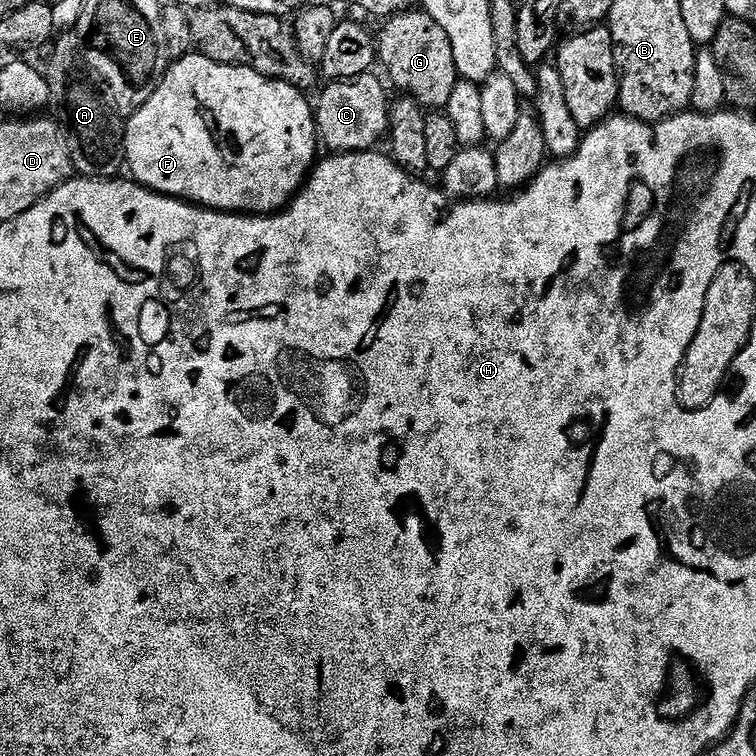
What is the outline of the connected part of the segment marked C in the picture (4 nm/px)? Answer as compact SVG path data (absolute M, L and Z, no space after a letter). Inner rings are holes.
M363 72L358 78L349 80L333 80L327 85L328 89L320 96L320 101L315 101L316 131L321 145L328 147L332 154L342 152L366 152L377 147L379 140L385 139L388 130L388 109L390 107L390 95L384 89L385 81L379 80L372 72Z

